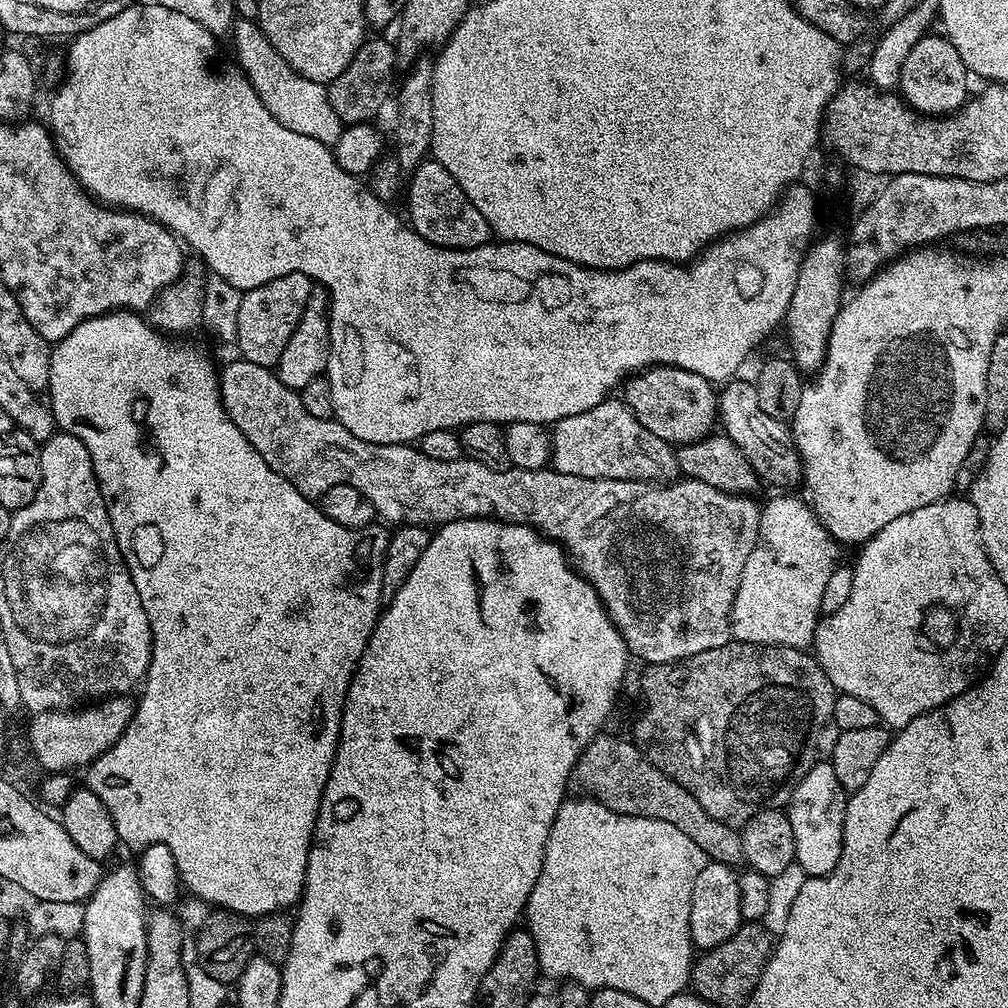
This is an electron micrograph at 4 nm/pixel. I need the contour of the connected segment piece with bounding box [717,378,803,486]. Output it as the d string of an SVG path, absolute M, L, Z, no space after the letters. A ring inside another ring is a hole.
M740 379L727 381L717 395L717 417L723 433L746 454L751 468L761 481L776 486L798 484L803 475L803 464L789 425L762 410L755 383Z

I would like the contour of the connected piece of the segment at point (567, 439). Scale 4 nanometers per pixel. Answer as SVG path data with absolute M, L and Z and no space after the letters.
M620 398L603 400L594 410L574 414L570 418L557 420L550 428L552 434L551 467L562 474L574 474L578 478L595 480L651 480L653 482L671 482L677 479L676 448L668 444L658 434L650 434L638 418L628 409Z

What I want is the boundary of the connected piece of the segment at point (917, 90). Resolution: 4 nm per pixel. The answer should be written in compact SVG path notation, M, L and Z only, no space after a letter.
M925 34L914 46L914 50L910 50L910 58L906 58L906 66L902 66L898 92L913 112L940 118L945 114L959 112L969 99L970 73L954 45L943 35L932 35Z

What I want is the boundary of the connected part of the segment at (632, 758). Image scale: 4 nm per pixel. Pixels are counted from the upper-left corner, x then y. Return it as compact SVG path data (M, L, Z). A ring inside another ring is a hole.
M601 734L584 747L572 771L571 783L580 791L577 793L602 802L602 806L623 816L645 816L670 822L670 826L678 826L686 838L694 838L709 861L729 866L743 865L744 851L740 832L728 824L718 822L718 818L710 818L710 814L702 810L698 798L694 798L690 790L658 770L658 766L651 764L639 747L631 739L628 740Z

